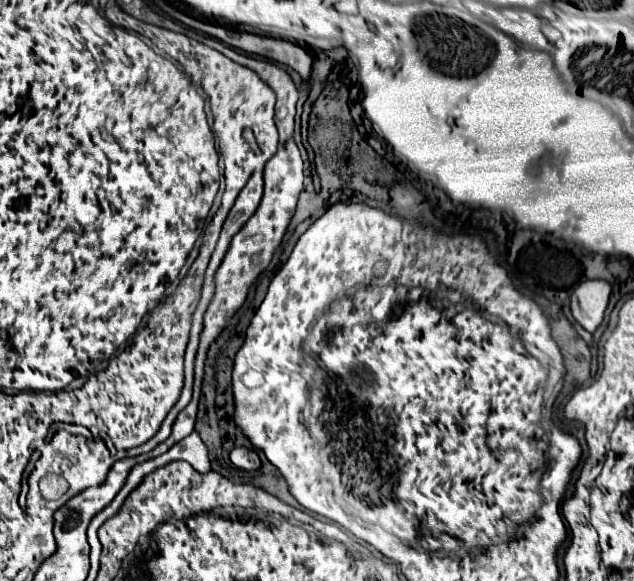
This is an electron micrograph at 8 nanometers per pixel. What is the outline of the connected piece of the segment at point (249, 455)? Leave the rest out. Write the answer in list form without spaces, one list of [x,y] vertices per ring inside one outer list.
[[[234,447],[230,451],[230,461],[243,471],[255,471],[260,467],[260,459],[254,451],[246,449],[246,447]]]

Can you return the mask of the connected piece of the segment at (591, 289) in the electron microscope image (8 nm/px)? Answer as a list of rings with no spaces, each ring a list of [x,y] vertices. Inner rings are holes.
[[[582,281],[570,295],[570,309],[576,323],[580,323],[586,331],[594,333],[604,317],[610,291],[612,287],[608,281]]]

